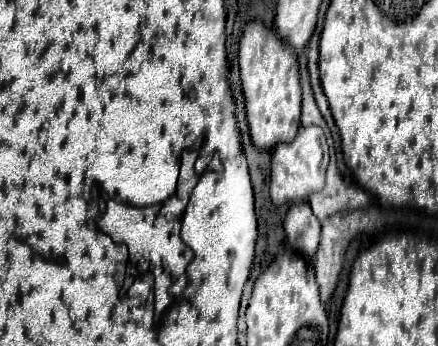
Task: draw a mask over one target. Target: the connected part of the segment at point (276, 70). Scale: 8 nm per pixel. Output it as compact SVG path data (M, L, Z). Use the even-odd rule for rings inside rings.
M253 20L245 26L239 40L239 70L253 144L263 150L273 150L271 146L279 142L291 142L301 126L301 84L297 56L293 50L277 38L273 28L265 26L261 20Z

